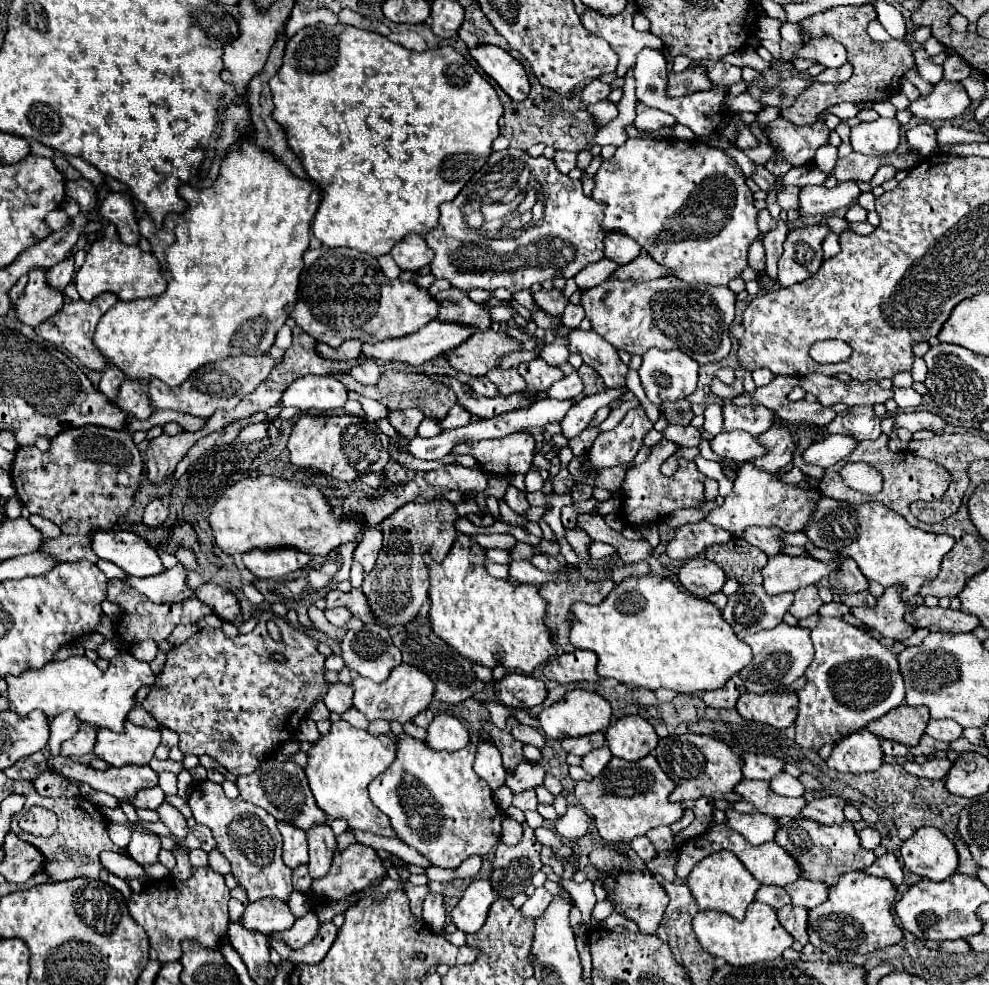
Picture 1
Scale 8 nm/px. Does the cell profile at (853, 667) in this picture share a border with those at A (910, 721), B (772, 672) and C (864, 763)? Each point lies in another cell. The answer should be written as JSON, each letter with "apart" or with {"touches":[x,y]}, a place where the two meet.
{"A":{"touches":[884,713]},"B":{"touches":[813,654]},"C":{"touches":[849,734]}}

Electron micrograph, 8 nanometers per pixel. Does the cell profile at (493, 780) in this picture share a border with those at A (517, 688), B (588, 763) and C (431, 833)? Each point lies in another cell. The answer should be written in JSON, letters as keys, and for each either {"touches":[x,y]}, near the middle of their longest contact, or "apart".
{"A":"apart","B":"apart","C":{"touches":[477,774]}}

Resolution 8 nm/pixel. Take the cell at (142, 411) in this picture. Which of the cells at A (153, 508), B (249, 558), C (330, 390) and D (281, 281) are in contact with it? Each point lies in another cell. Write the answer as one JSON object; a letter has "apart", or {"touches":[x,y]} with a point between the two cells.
{"A":"apart","B":"apart","C":"apart","D":{"touches":[135,380]}}

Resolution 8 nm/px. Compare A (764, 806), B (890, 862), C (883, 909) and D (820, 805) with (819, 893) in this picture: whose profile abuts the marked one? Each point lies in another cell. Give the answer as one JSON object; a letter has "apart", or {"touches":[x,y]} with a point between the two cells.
{"A":"apart","B":"apart","C":{"touches":[821,902]},"D":"apart"}

